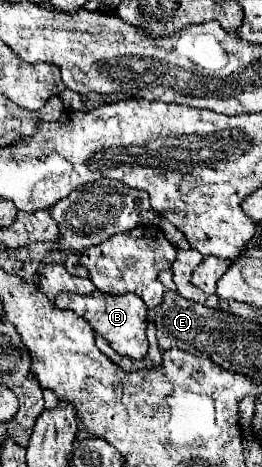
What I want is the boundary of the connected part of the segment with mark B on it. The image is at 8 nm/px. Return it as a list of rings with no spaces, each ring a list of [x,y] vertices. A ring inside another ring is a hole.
[[[95,290],[89,296],[67,292],[67,294],[61,294],[55,300],[55,306],[63,308],[63,310],[73,310],[81,318],[85,318],[93,326],[93,330],[97,334],[101,334],[113,346],[113,350],[117,354],[129,356],[129,358],[135,358],[135,360],[145,358],[145,352],[147,352],[147,336],[145,336],[147,306],[145,306],[145,302],[139,296],[133,296],[133,294],[111,296],[111,294],[99,292],[99,290]],[[133,336],[135,336],[135,344],[131,344]]]

